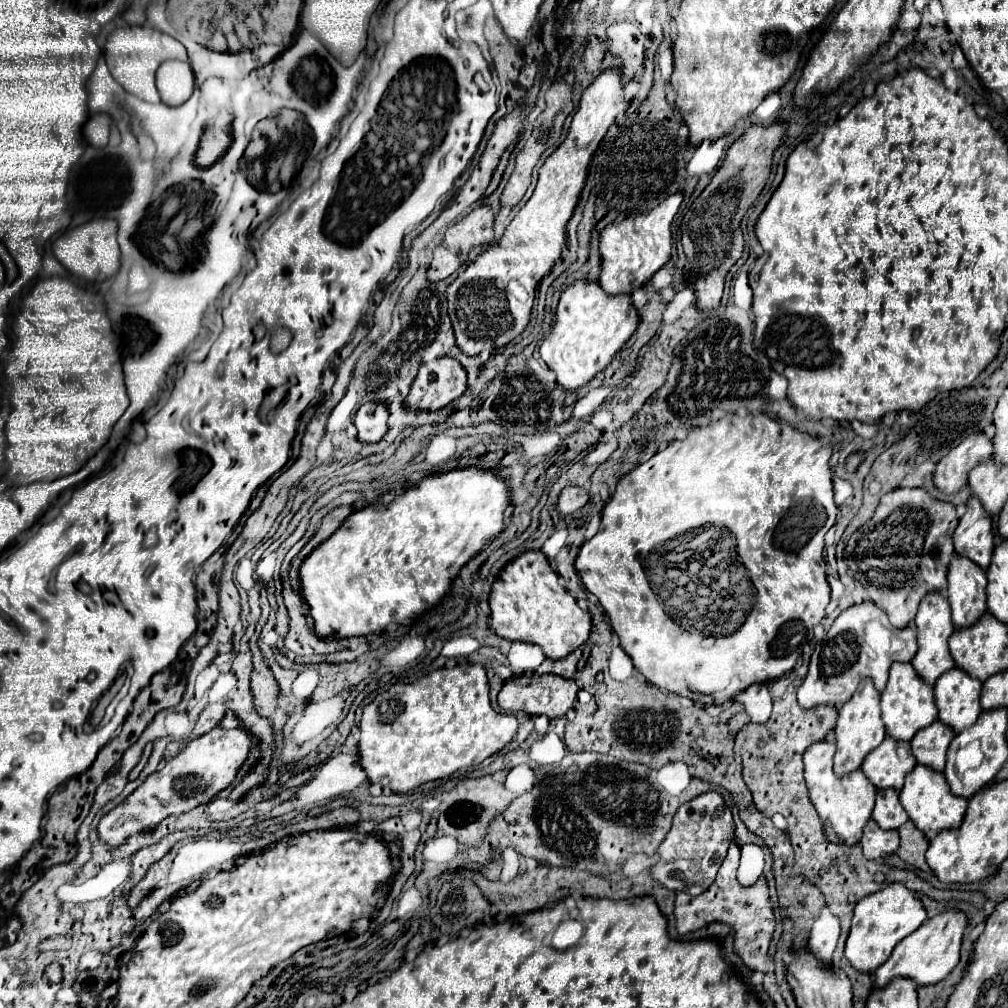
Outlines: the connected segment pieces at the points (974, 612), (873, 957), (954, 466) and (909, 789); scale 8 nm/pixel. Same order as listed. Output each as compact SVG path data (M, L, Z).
M953 556L949 566L947 600L955 630L969 628L987 612L987 576L969 558Z
M889 884L887 888L865 896L855 906L855 916L851 922L851 932L845 944L845 956L849 958L851 966L859 972L873 974L893 952L893 948L911 932L915 932L927 920L927 912L919 898L903 884Z
M975 432L967 436L959 446L955 446L947 456L943 456L941 462L937 462L933 482L945 494L959 492L967 484L967 474L975 466L989 460L991 456L993 456L991 440L985 434Z
M915 766L913 772L907 774L905 786L899 792L899 800L909 814L909 820L919 828L929 840L933 840L941 830L949 828L959 828L965 810L967 810L967 800L951 794L949 784L945 782L945 776L941 772L933 772L927 766Z

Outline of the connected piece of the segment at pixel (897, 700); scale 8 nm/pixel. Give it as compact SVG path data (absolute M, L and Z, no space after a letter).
M897 662L891 666L887 688L881 694L881 718L883 718L885 732L899 742L903 742L903 740L909 742L921 728L927 728L937 720L933 688L915 674L911 664Z

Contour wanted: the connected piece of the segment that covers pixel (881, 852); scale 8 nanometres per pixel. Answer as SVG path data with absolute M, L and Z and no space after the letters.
M869 820L861 838L861 848L869 860L891 856L899 848L899 834L897 830L881 830L875 820Z

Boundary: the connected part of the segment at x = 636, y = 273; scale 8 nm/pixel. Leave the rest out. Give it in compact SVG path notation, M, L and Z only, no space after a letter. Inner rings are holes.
M675 192L669 200L663 200L649 214L641 214L637 218L625 218L619 224L609 224L601 230L601 288L615 294L629 294L633 288L641 288L651 276L663 268L671 258L671 220L677 214L683 202L683 192Z

